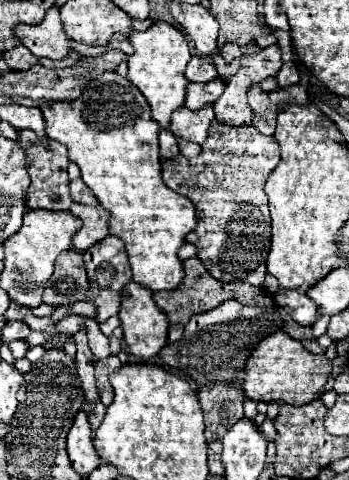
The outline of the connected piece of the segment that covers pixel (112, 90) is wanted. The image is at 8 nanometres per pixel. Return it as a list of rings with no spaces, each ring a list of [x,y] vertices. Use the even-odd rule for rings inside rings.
[[[104,72],[100,76],[96,76],[94,80],[90,80],[80,98],[72,100],[72,102],[60,102],[60,100],[54,100],[54,102],[48,102],[48,104],[42,104],[40,106],[42,110],[42,116],[44,116],[44,122],[46,122],[46,136],[48,138],[54,138],[58,142],[62,142],[66,148],[68,148],[68,158],[70,162],[74,162],[78,168],[80,168],[80,176],[82,180],[88,184],[88,188],[94,192],[94,196],[98,198],[100,206],[104,210],[108,210],[112,216],[108,220],[108,230],[110,234],[118,236],[124,244],[126,244],[126,252],[128,252],[128,260],[130,260],[130,266],[132,266],[132,280],[136,284],[142,284],[150,290],[174,290],[178,288],[178,284],[182,282],[182,262],[178,258],[178,248],[184,244],[184,236],[186,232],[192,232],[194,230],[194,224],[196,224],[196,212],[194,212],[194,204],[190,204],[190,200],[186,200],[186,196],[182,194],[176,194],[174,190],[168,190],[166,184],[162,182],[162,176],[160,176],[160,156],[158,156],[158,124],[154,124],[152,116],[150,116],[150,106],[146,104],[146,98],[138,92],[138,88],[134,88],[134,84],[128,80],[128,78],[122,78],[118,76],[116,72]]]

